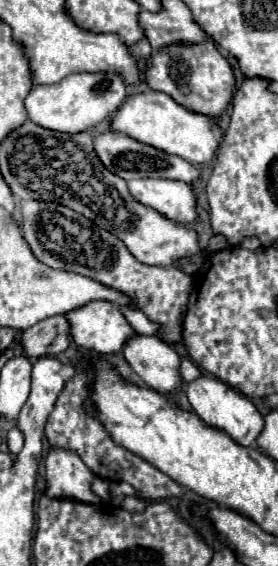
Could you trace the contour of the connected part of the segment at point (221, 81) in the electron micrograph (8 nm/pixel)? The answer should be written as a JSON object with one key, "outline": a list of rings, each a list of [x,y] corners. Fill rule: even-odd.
{"outline":[[[200,43],[200,45],[170,45],[152,55],[152,61],[146,69],[146,83],[170,95],[176,103],[186,105],[190,111],[198,111],[204,115],[220,117],[226,105],[232,101],[234,95],[234,73],[228,61],[220,55],[214,43]]]}

